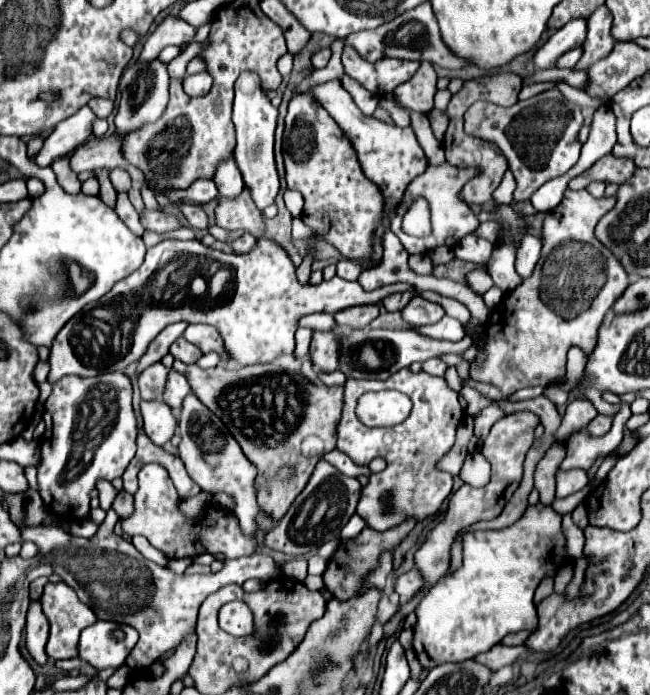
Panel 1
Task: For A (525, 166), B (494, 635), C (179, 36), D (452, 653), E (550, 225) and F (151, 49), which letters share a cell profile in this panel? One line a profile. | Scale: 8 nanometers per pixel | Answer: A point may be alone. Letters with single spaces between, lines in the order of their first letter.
A
B D
C F
E

